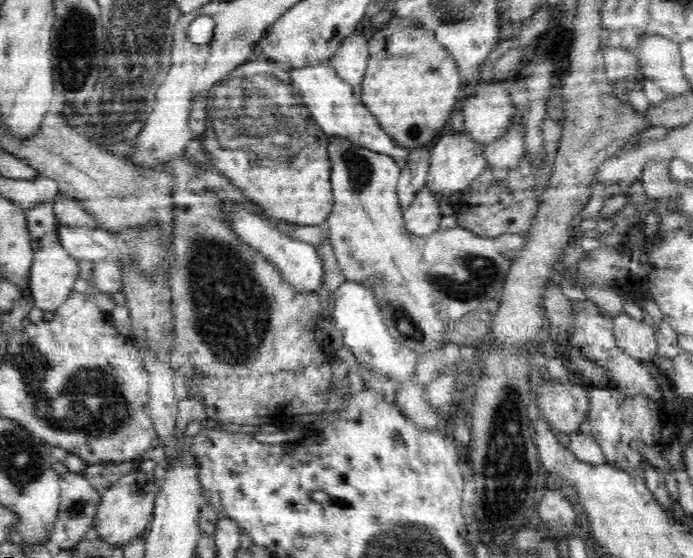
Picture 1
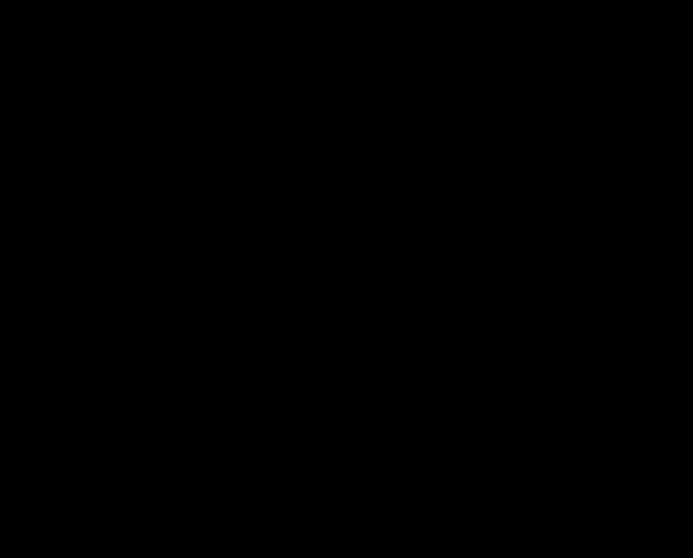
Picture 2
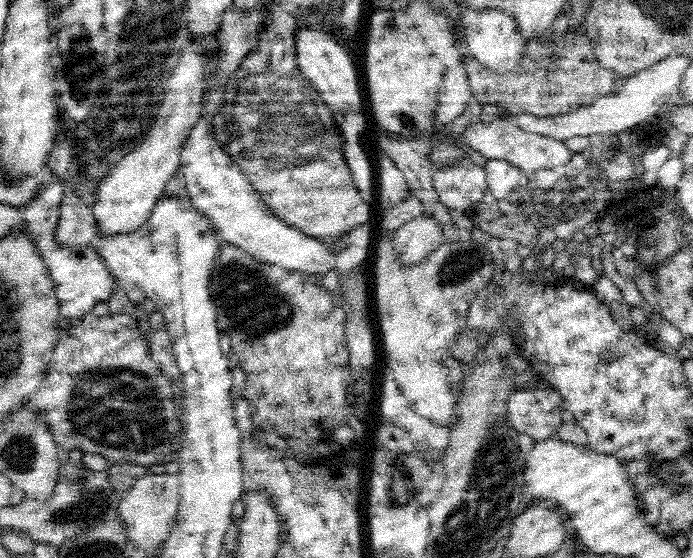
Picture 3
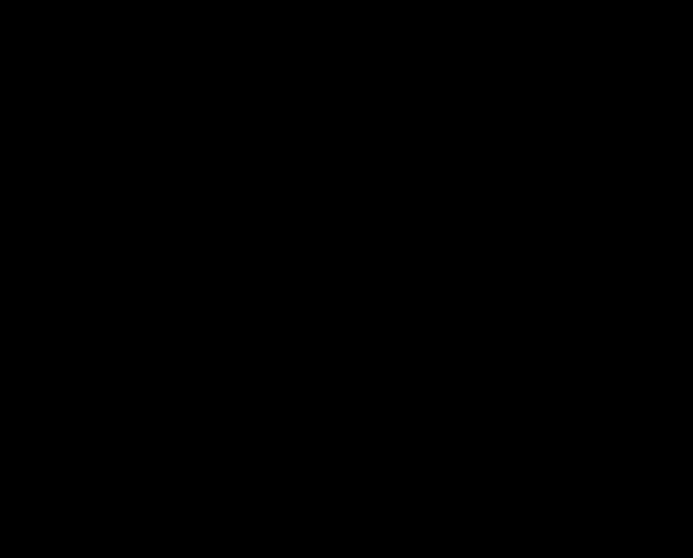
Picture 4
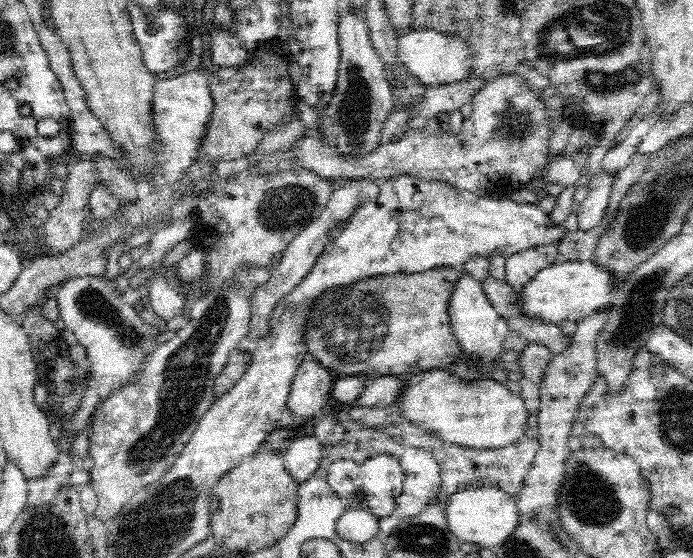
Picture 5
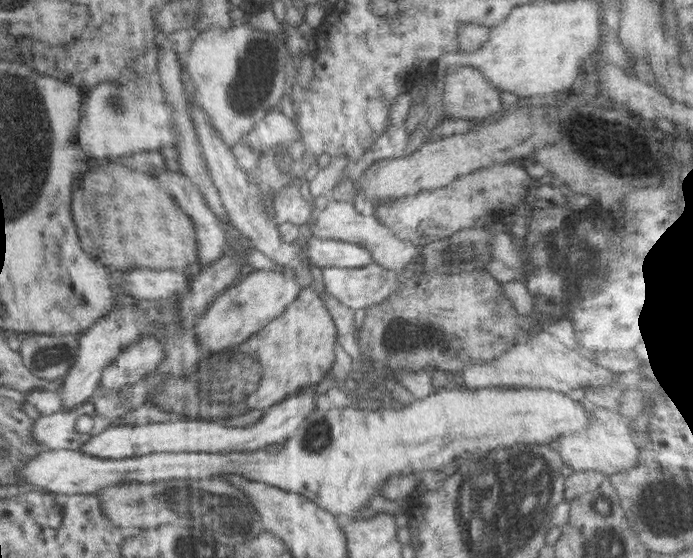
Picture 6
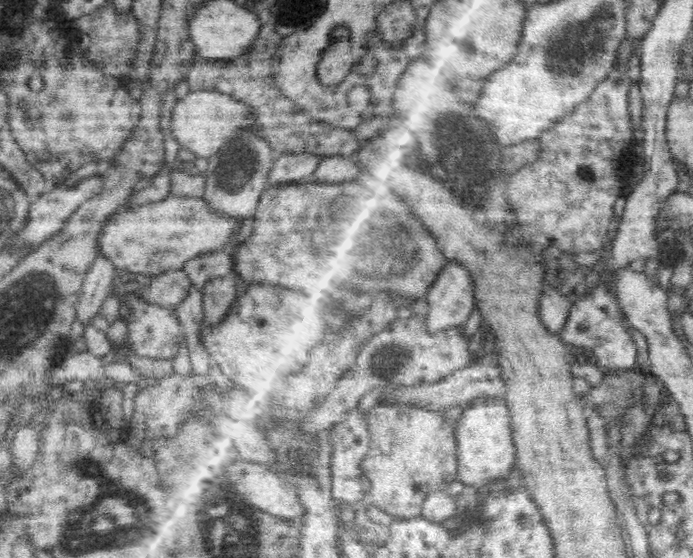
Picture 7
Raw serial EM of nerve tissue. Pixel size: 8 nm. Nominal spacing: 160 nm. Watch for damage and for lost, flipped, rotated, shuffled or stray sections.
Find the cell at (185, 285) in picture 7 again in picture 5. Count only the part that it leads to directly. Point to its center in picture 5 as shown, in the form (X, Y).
(518, 270)

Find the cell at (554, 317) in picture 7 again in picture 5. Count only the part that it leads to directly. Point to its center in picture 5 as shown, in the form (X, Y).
(162, 299)

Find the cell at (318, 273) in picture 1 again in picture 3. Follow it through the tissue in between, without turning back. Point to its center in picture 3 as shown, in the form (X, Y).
(218, 188)

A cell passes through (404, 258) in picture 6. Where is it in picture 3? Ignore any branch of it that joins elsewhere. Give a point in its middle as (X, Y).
(417, 238)

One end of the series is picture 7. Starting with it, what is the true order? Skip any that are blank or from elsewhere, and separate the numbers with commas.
7, 5, 6, 3, 1

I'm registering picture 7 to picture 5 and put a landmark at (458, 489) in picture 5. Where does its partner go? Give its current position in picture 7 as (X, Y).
(260, 55)

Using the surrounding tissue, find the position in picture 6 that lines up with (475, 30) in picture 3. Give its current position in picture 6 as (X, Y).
(73, 146)

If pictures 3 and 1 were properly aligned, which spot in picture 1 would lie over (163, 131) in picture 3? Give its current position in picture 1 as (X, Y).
(157, 137)

